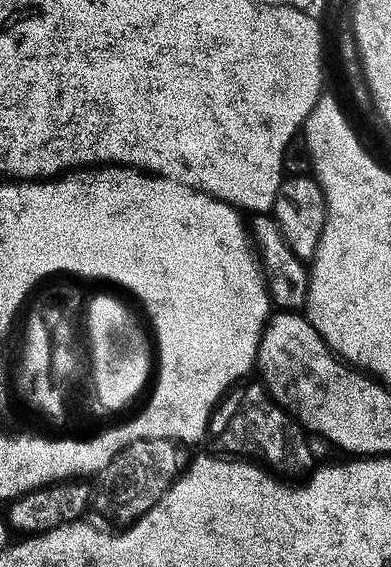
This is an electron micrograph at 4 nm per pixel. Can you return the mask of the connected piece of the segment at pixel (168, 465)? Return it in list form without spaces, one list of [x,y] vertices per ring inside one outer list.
[[[149,440],[122,450],[102,475],[103,491],[100,494],[98,491],[98,505],[100,502],[117,521],[123,522],[119,524],[136,522],[142,514],[148,514],[185,469],[183,454],[178,448],[169,440]]]

